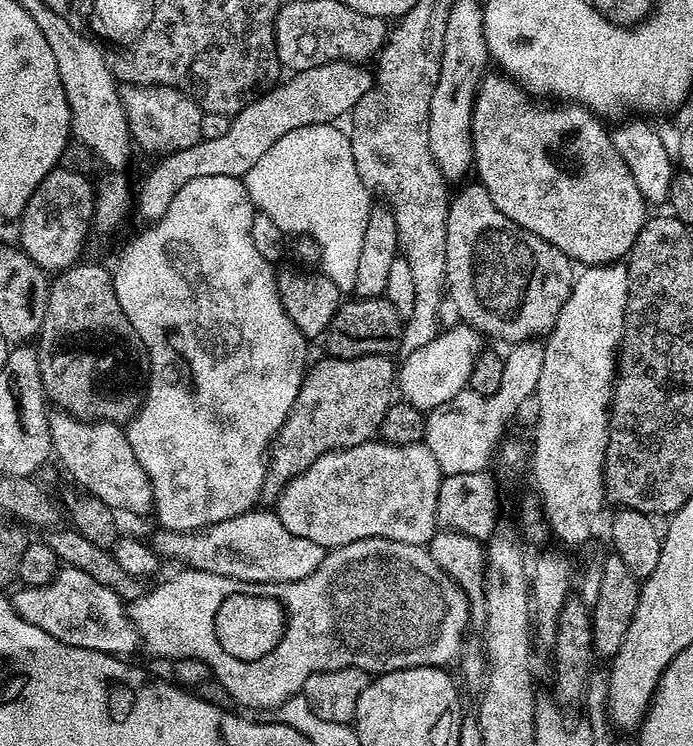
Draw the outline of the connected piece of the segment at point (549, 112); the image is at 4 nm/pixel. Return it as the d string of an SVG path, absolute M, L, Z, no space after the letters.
M489 71L481 80L476 90L476 101L472 111L472 162L475 179L484 187L486 194L490 194L490 202L494 202L494 206L498 206L498 210L502 214L506 214L506 218L510 218L514 222L518 222L518 226L538 234L538 238L550 242L550 246L554 246L559 252L566 254L569 260L577 265L591 266L623 261L631 252L634 242L644 225L646 201L642 190L638 190L638 186L634 183L634 177L630 175L626 162L622 162L618 150L614 150L614 142L609 129L607 127L604 129L600 125L601 117L597 113L589 112L581 104L556 102L553 103L554 106L551 108L548 104L535 104L531 99L535 100L511 76L503 75L499 71Z

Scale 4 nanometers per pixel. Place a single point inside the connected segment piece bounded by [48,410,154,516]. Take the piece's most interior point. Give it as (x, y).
(97, 454)

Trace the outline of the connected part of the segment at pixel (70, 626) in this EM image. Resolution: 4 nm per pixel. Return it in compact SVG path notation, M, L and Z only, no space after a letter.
M64 566L56 573L50 584L41 588L20 586L16 590L17 592L11 593L10 596L16 613L26 618L26 622L38 626L38 630L46 630L46 634L58 638L58 642L66 642L70 646L78 646L86 650L110 652L121 658L131 657L130 654L135 650L136 644L138 648L141 643L140 635L136 633L136 627L128 616L125 601L121 600L118 594L114 594L114 590L106 590L102 582L94 582L90 574L82 574L82 570Z

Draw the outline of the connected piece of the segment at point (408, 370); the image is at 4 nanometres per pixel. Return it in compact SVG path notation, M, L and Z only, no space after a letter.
M456 322L453 328L445 327L430 343L422 346L422 350L414 350L414 354L404 356L398 368L398 392L402 395L403 403L413 404L415 408L427 414L432 409L442 406L442 402L448 402L450 398L454 398L458 393L465 391L469 387L472 379L472 371L474 370L474 362L480 357L482 351L481 333L466 323Z

